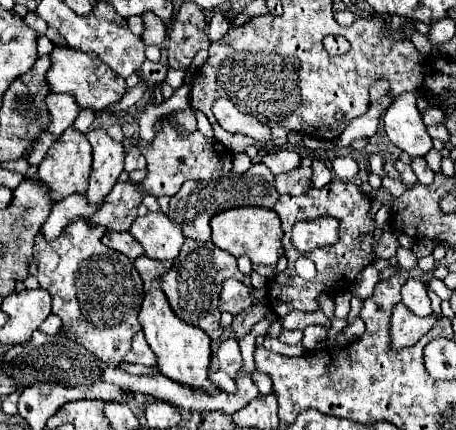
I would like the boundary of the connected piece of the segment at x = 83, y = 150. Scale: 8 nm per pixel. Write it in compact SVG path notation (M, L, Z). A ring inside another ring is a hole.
M69 126L69 130L65 130L53 142L53 146L47 150L43 162L39 164L37 178L51 190L53 200L61 200L61 198L65 198L69 194L85 192L89 174L91 174L91 146L89 146L89 140L87 140L87 136L83 132Z

